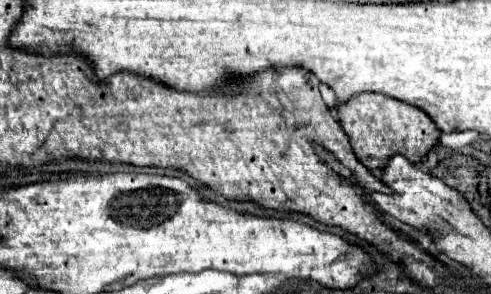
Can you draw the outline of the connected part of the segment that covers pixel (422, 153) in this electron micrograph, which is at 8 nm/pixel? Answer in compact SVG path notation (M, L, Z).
M360 93L348 103L340 103L336 115L342 129L350 137L356 157L370 171L384 169L384 163L388 163L392 155L404 155L410 163L418 165L440 139L438 127L422 109L380 93Z

